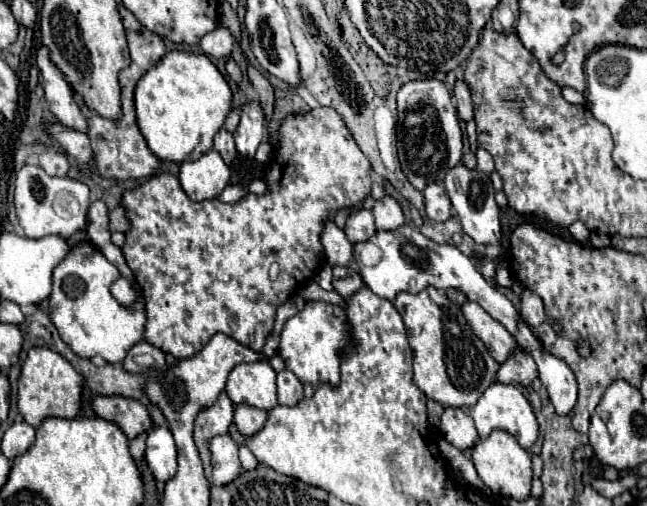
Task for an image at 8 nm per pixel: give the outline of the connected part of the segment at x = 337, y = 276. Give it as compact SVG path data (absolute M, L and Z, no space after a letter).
M335 266L333 268L333 288L347 300L353 296L353 292L359 292L365 284L361 284L361 276L357 276L357 270Z

